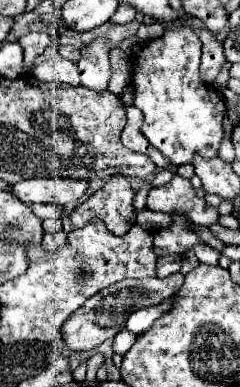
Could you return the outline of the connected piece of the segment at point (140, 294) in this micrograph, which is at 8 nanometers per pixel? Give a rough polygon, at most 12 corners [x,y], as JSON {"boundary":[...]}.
{"boundary":[[182,274],[122,280],[64,324],[70,350],[114,338],[128,316],[174,296]]}

